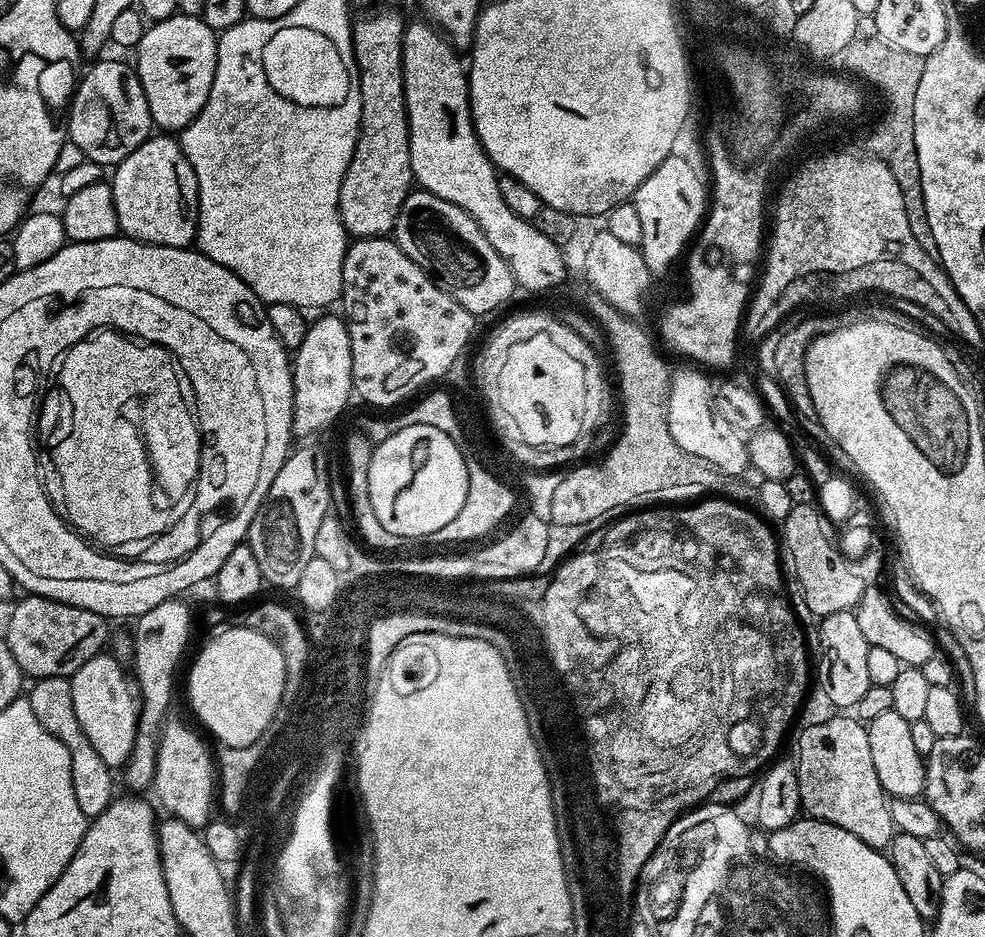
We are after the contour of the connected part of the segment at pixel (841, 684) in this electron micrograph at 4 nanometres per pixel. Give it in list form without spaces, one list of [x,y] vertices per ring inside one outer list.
[[[855,611],[835,612],[829,616],[823,617],[819,621],[820,629],[816,632],[816,640],[820,643],[820,661],[814,664],[814,680],[820,683],[822,691],[828,695],[828,700],[833,704],[836,710],[852,710],[864,694],[872,687],[870,674],[866,667],[866,654],[869,645],[866,637],[862,634],[862,629],[858,626],[858,618]]]

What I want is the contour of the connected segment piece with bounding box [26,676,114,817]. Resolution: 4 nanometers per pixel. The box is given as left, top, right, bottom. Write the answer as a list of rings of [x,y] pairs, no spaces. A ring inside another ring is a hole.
[[[41,676],[35,681],[32,693],[26,696],[30,706],[30,714],[34,714],[34,723],[38,730],[46,734],[46,738],[54,738],[62,750],[66,750],[70,762],[70,794],[74,798],[74,806],[80,811],[81,817],[94,814],[102,802],[113,791],[114,785],[110,777],[110,770],[98,762],[98,757],[86,746],[78,725],[74,722],[74,710],[70,706],[70,686],[63,676]]]

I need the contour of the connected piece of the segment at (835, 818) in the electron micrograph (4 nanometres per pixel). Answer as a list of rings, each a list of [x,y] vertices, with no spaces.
[[[832,715],[836,716],[820,720],[800,732],[800,752],[804,760],[797,759],[795,766],[803,811],[813,820],[824,820],[854,834],[854,838],[866,842],[866,846],[887,849],[897,831],[890,818],[889,797],[882,782],[878,782],[878,770],[874,770],[868,729],[855,715]]]

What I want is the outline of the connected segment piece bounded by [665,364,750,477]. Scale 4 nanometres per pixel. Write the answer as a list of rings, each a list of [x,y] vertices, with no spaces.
[[[684,364],[673,369],[669,377],[667,410],[667,428],[676,445],[681,446],[691,456],[712,464],[720,472],[731,476],[745,475],[749,469],[749,454],[745,437],[726,419],[720,416],[715,406],[713,383],[697,367]]]

